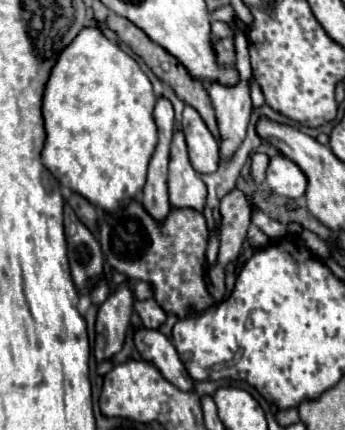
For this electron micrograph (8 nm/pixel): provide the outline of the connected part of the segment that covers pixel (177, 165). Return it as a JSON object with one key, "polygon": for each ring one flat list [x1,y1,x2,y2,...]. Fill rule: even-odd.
{"polygon":[[176,133,170,145,168,195,172,209,202,211,206,203,206,185,188,161,184,133]]}

